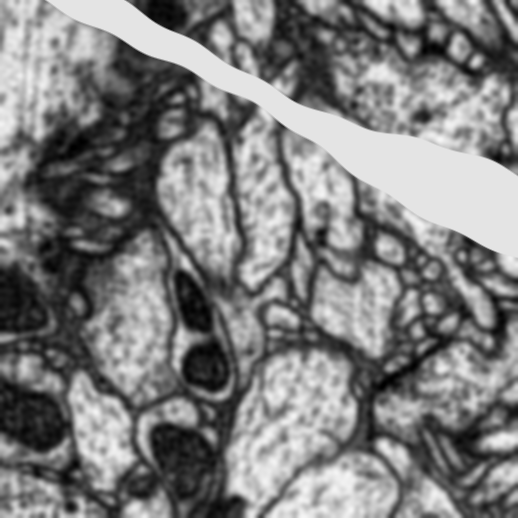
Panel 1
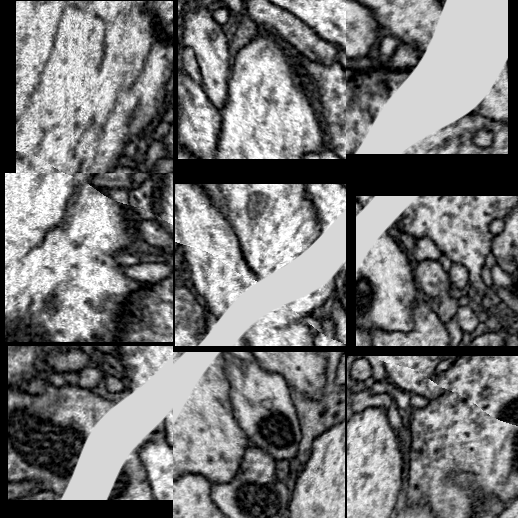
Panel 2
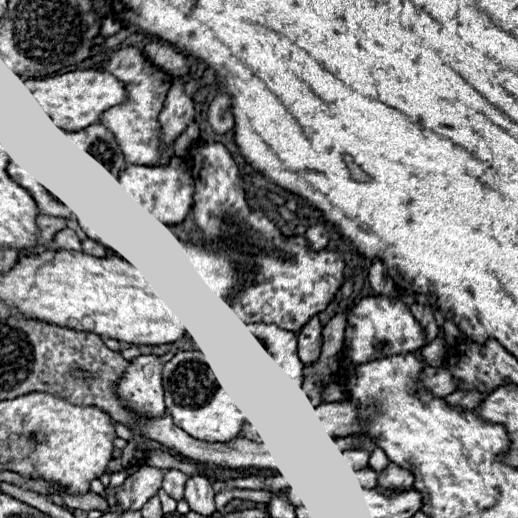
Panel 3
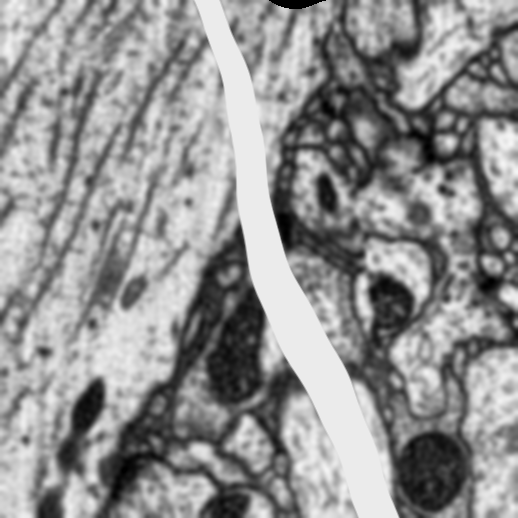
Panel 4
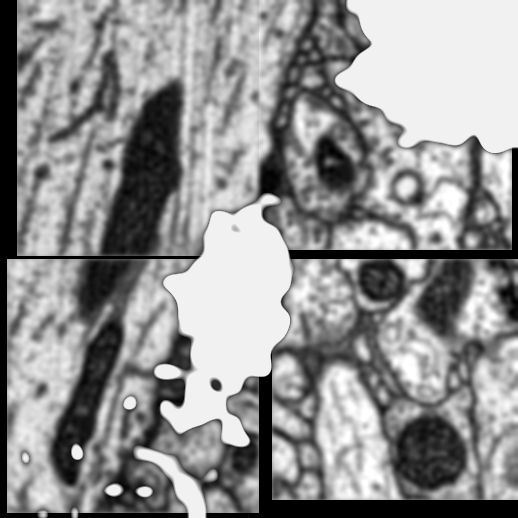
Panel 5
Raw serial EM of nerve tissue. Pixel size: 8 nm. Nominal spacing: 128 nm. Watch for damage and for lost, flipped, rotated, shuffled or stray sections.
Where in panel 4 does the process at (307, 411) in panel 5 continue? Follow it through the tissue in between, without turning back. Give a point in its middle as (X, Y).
(281, 462)

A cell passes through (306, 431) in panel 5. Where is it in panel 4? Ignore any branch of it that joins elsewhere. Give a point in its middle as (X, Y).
(194, 455)

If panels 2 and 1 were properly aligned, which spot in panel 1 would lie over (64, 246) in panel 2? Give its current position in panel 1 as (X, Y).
(45, 228)

